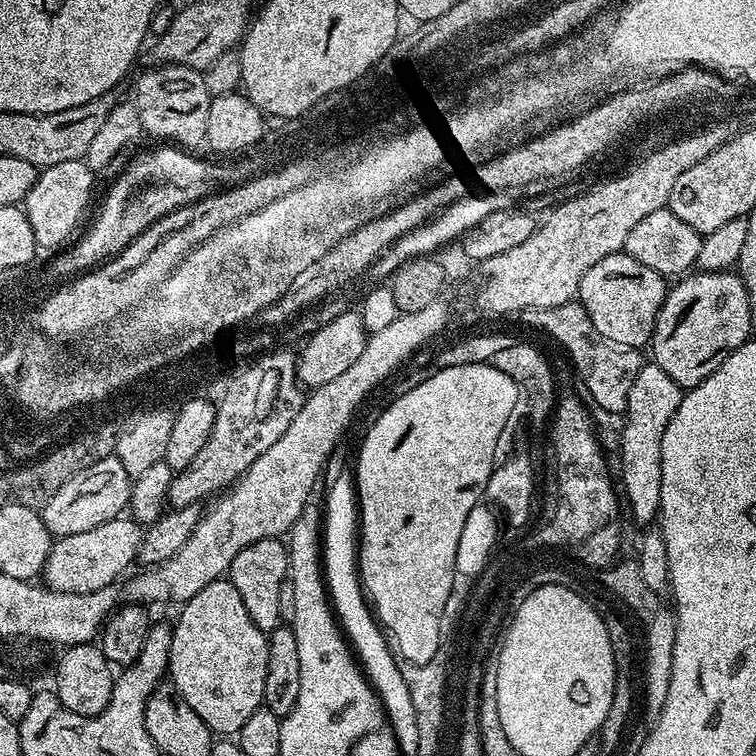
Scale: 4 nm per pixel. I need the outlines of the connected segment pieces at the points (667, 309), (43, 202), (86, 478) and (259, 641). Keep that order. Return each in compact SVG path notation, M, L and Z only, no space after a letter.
M725 270L722 272L693 271L683 278L677 279L671 285L662 302L662 310L658 310L658 318L654 322L654 330L650 341L652 348L651 359L681 389L693 388L695 384L701 384L728 355L738 350L753 335L754 326L750 322L750 304L748 302L748 291L743 280L735 271Z
M84 160L58 162L37 175L34 186L30 186L30 194L26 194L22 205L26 218L30 218L30 226L34 229L37 249L59 249L77 235L76 227L92 200L92 179L94 173Z
M115 454L78 470L68 481L48 492L48 501L42 507L46 530L54 538L86 534L86 530L94 530L94 526L102 526L102 522L117 519L129 507L132 484L133 477L126 474L126 466L122 466Z
M221 578L202 586L194 598L183 601L180 617L172 624L172 641L170 642L170 662L168 676L170 683L182 699L188 703L190 710L206 722L206 726L214 734L228 738L238 734L245 724L246 718L254 714L254 710L262 707L266 690L266 654L268 638L265 632L258 630L254 622L250 622L250 614L246 614L246 606L242 606L242 597L234 590L231 580Z

